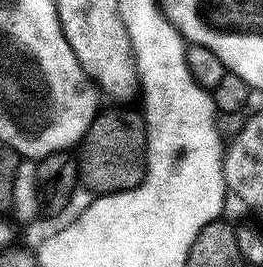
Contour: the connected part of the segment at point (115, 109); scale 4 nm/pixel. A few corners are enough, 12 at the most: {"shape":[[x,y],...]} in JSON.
{"shape":[[100,111],[78,145],[91,194],[134,188],[145,171],[138,111]]}

